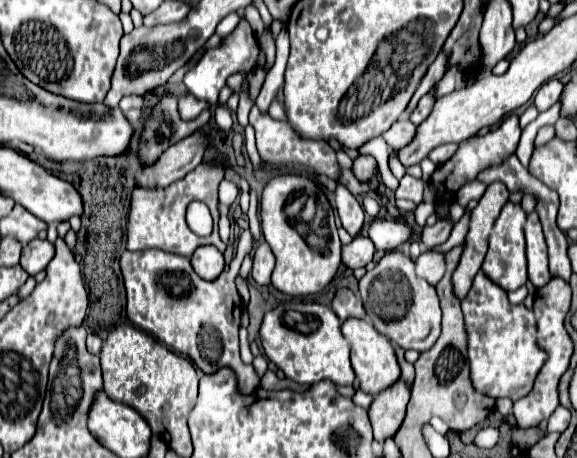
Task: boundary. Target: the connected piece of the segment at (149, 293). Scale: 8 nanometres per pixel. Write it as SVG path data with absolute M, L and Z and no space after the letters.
M244 230L236 242L236 255L228 270L224 270L216 280L210 280L210 282L202 280L194 272L188 258L172 256L170 252L150 248L146 252L128 252L126 250L120 256L120 268L122 268L122 276L124 276L126 294L128 294L126 310L128 310L128 318L132 320L132 324L142 328L144 332L152 334L154 338L164 342L174 352L188 356L194 362L194 366L198 370L202 370L204 374L214 374L220 368L234 370L236 378L238 378L238 390L244 394L250 394L252 390L256 390L258 382L260 382L254 368L242 364L240 342L238 342L238 326L240 326L240 312L242 312L242 306L238 306L238 302L242 302L242 298L236 292L234 276L238 275L244 256L250 252L250 248L252 248L252 236L250 236L250 230Z

